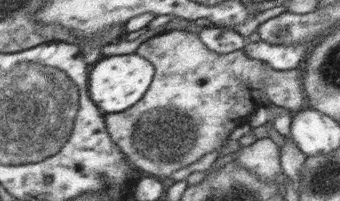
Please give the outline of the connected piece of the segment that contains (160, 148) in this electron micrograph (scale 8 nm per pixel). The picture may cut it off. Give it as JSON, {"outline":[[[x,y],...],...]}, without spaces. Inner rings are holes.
{"outline":[[[171,31],[150,37],[146,42],[140,43],[135,52],[153,66],[152,85],[147,87],[134,107],[107,115],[107,131],[124,153],[125,159],[136,169],[145,171],[154,178],[170,178],[174,171],[198,161],[202,155],[212,153],[215,149],[220,149],[220,146],[226,147],[228,141],[232,141],[232,133],[236,133],[240,125],[248,123],[256,108],[262,105],[272,104],[292,112],[308,106],[300,69],[274,71],[264,62],[248,59],[243,48],[231,53],[216,54],[206,49],[198,41],[197,35]]]}

